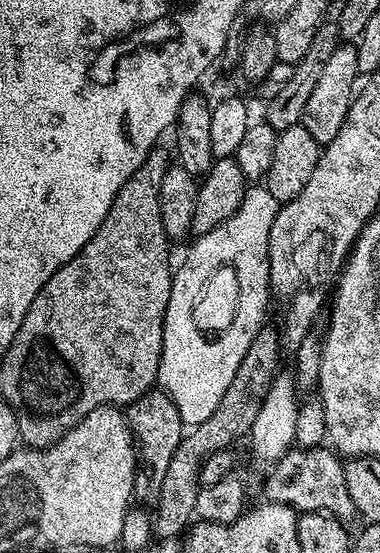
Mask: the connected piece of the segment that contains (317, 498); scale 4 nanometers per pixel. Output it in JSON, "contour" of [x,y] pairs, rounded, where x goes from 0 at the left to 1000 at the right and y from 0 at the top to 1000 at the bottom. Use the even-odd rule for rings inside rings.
{"contour":[[[766,810],[721,835],[705,866],[695,872],[697,908],[729,908],[766,915],[782,926],[813,929],[874,929],[882,937],[916,940],[937,929],[921,893],[911,890],[905,844],[871,812]],[[884,826],[884,828],[882,828]]]}

